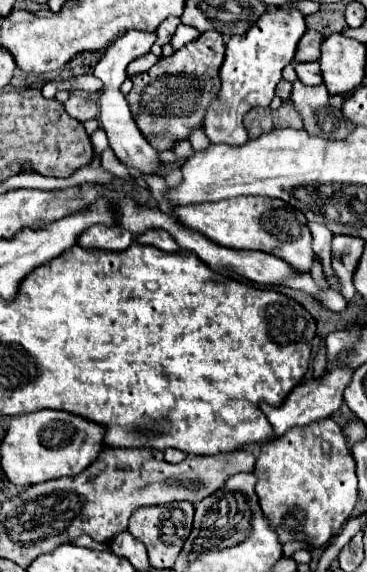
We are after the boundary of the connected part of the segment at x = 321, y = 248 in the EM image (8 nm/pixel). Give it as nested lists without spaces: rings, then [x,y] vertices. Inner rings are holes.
[[[308,222],[308,228],[312,232],[312,250],[322,258],[324,262],[324,272],[330,280],[330,284],[336,288],[336,280],[334,280],[334,274],[332,274],[332,268],[330,268],[330,240],[332,240],[332,232],[318,224],[318,222]]]

